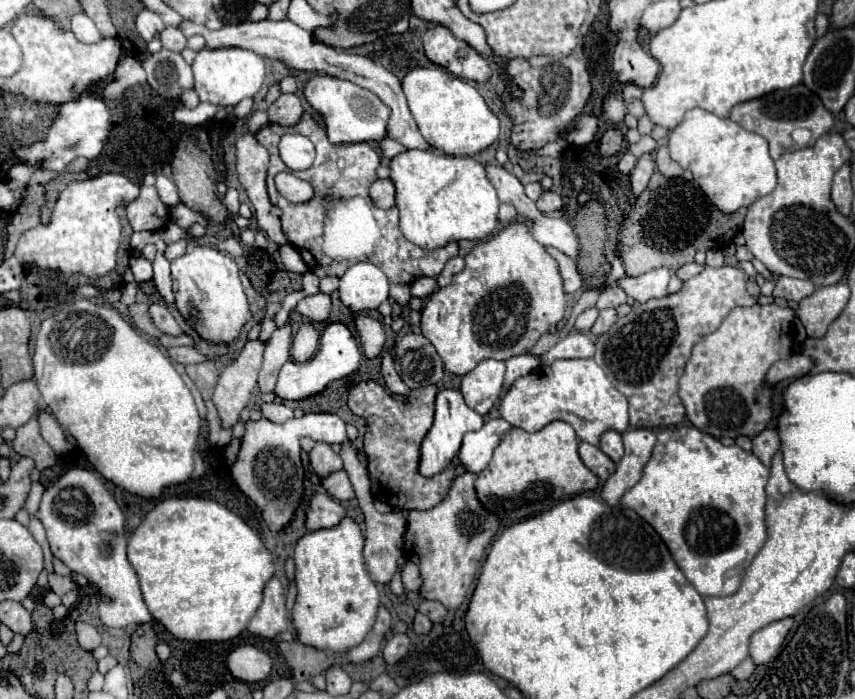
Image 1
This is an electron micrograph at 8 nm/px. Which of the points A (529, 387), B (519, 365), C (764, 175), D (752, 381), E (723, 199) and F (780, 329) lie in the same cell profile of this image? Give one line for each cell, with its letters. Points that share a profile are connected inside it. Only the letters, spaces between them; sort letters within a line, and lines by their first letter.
A
B
C E
D F

